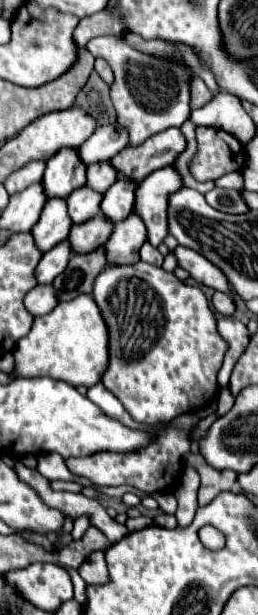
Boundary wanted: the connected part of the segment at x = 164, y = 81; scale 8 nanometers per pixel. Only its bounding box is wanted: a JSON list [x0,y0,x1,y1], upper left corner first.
[86,35,194,145]

